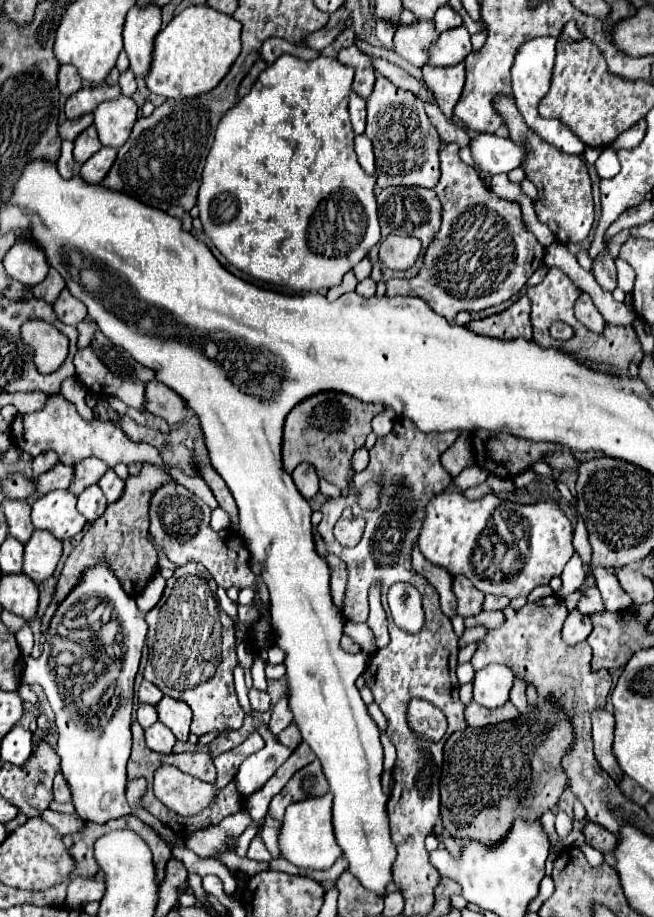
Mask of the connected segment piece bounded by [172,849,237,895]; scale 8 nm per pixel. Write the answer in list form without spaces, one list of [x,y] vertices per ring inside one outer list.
[[[172,849],[172,855],[176,859],[180,859],[186,865],[186,871],[192,875],[218,875],[224,881],[224,891],[227,894],[233,894],[237,890],[236,879],[234,875],[218,861],[218,859],[210,859],[210,857],[194,857],[194,853],[190,853],[190,849]]]

